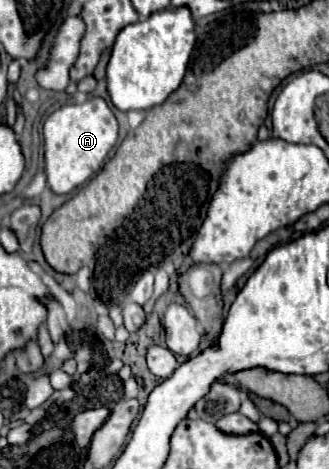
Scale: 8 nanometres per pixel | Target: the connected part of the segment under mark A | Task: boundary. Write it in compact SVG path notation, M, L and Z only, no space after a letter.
M99 96L89 98L83 104L65 104L55 110L43 126L45 140L45 172L47 184L55 194L69 194L73 188L87 182L97 170L101 170L105 156L117 142L117 120L107 102Z

